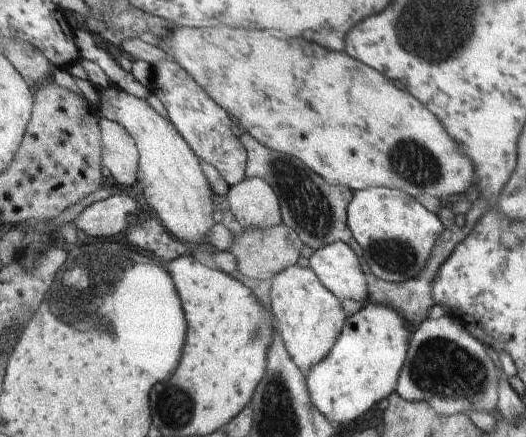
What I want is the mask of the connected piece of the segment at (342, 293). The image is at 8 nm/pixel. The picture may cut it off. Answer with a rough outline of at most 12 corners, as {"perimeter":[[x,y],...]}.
{"perimeter":[[346,242],[313,250],[309,266],[340,301],[368,303],[368,282]]}

